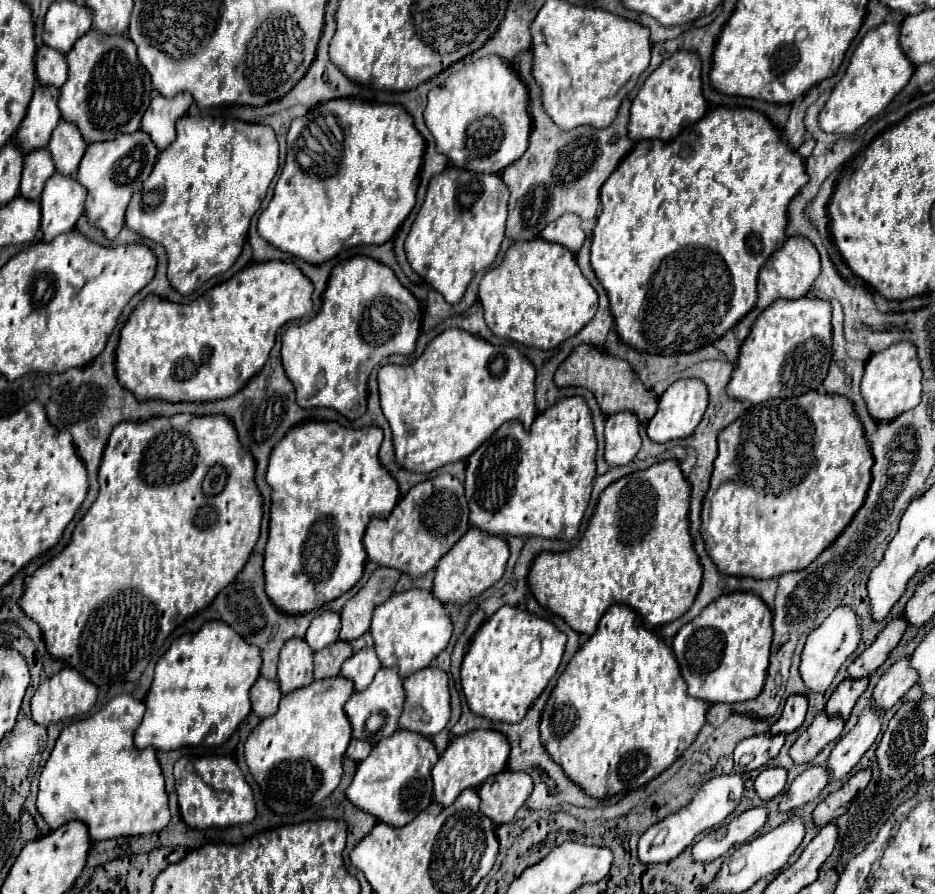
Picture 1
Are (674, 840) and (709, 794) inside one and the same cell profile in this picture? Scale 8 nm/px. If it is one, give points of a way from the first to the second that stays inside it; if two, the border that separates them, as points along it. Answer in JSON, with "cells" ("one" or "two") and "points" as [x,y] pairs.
{"cells":"one","points":[[681,829]]}

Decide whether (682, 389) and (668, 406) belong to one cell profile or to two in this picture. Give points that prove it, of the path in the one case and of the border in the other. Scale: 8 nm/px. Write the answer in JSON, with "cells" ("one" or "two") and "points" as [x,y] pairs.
{"cells":"one","points":[[676,400]]}

